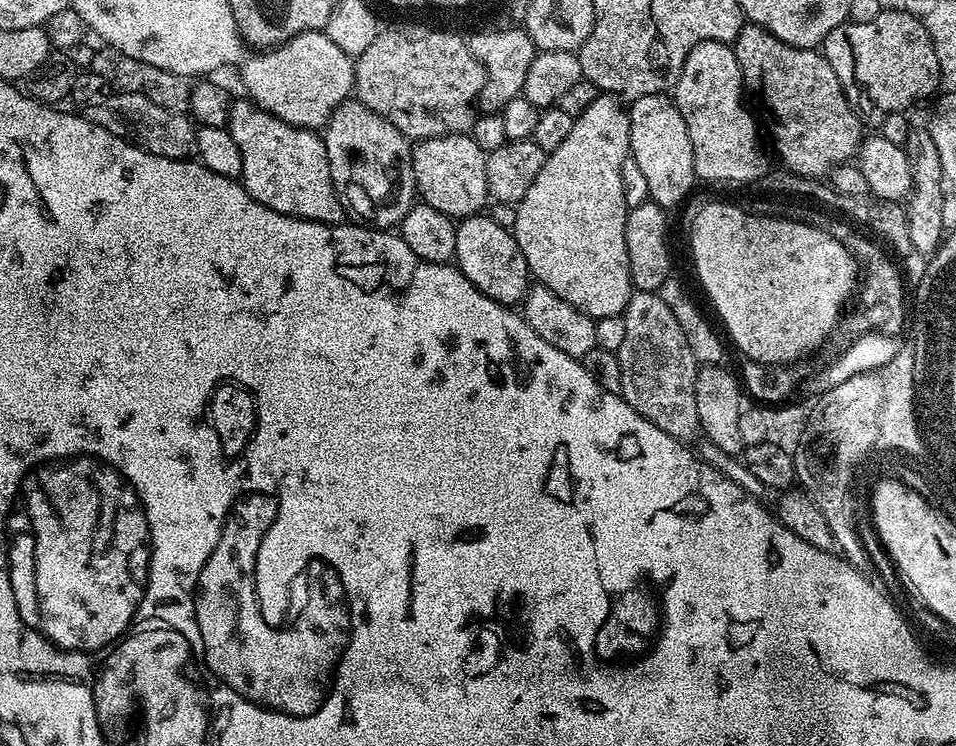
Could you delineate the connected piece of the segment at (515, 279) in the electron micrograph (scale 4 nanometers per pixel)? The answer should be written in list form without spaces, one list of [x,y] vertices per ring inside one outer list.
[[[488,214],[466,216],[457,223],[454,264],[478,290],[482,290],[482,294],[494,298],[499,304],[519,305],[528,293],[530,273],[515,235],[498,226]]]

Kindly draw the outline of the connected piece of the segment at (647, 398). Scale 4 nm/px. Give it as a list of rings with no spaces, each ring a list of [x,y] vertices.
[[[633,291],[622,313],[626,322],[626,334],[622,346],[614,354],[620,367],[619,395],[642,418],[654,422],[658,430],[666,430],[675,440],[692,442],[702,428],[702,413],[696,401],[696,373],[698,365],[674,318],[674,310],[666,306],[659,292]]]

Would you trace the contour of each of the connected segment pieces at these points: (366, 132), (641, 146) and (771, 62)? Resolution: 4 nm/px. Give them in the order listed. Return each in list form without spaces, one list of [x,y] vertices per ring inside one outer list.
[[[349,98],[333,110],[331,118],[322,129],[322,139],[326,146],[326,158],[330,158],[330,178],[334,178],[336,192],[345,209],[351,215],[353,212],[361,216],[356,217],[361,221],[370,222],[373,228],[388,230],[399,225],[418,196],[412,169],[413,145],[408,137],[359,100]]]
[[[663,92],[646,94],[631,101],[627,114],[630,122],[630,160],[633,165],[636,163],[644,179],[647,199],[660,208],[673,210],[687,198],[692,183],[698,180],[686,118],[682,118],[675,99]]]
[[[751,22],[745,23],[743,30],[738,33],[734,47],[747,91],[751,95],[753,92],[764,107],[764,116],[768,119],[768,132],[776,139],[776,152],[781,160],[779,163],[785,169],[799,176],[824,178],[832,169],[849,163],[857,155],[862,139],[862,120],[850,106],[838,82],[838,74],[834,74],[827,58],[811,48],[790,46],[767,32],[765,28]]]

